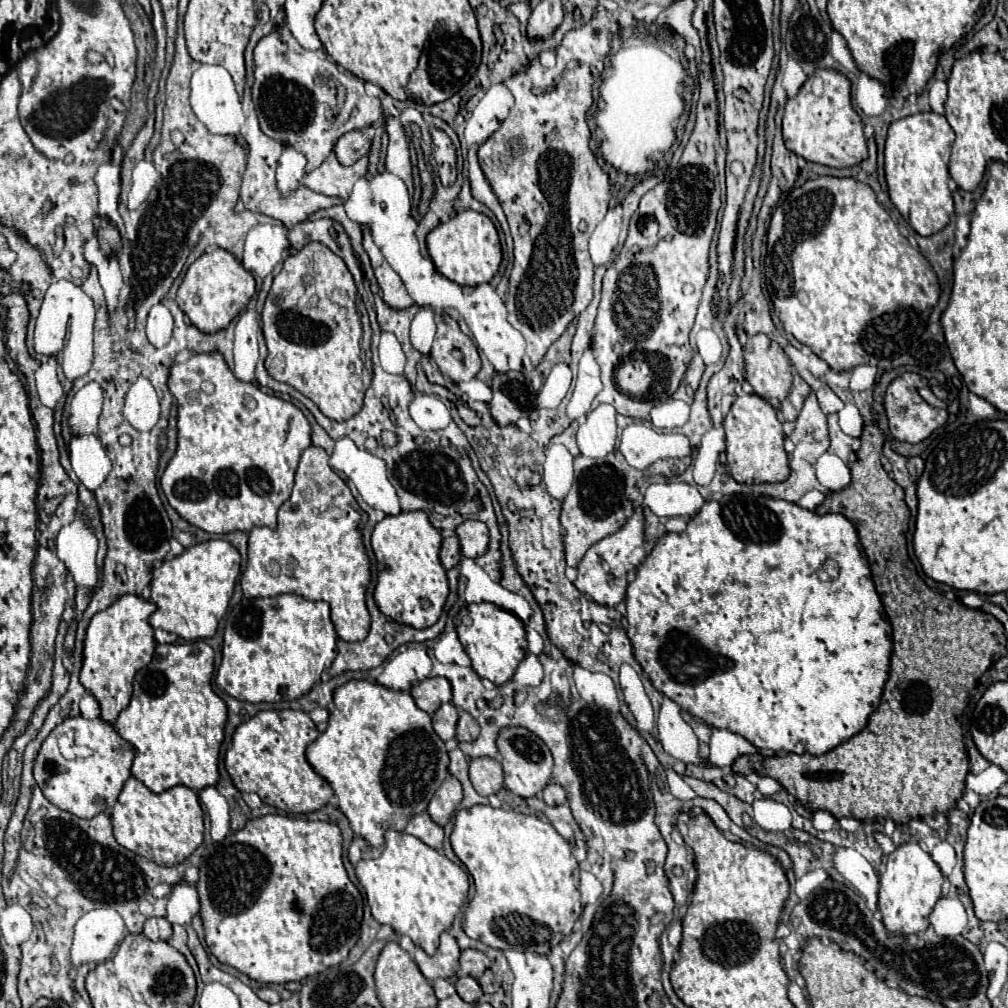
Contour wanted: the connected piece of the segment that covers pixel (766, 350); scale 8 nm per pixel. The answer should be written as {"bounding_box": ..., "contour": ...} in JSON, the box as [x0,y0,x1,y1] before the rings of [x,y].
{"bounding_box":[743,334,791,402],"contour":[[[755,334],[747,340],[743,356],[745,378],[755,394],[783,402],[791,390],[791,362],[783,348],[765,334]]]}

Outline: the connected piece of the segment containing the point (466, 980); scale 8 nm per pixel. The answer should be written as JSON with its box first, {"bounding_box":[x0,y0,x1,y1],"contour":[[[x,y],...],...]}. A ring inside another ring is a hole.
{"bounding_box":[455,976,483,1004],"contour":[[[459,976],[455,988],[457,988],[457,994],[459,994],[465,1002],[469,1002],[469,1004],[475,1004],[475,1002],[483,996],[481,986],[479,986],[477,980],[471,978],[471,976]]]}

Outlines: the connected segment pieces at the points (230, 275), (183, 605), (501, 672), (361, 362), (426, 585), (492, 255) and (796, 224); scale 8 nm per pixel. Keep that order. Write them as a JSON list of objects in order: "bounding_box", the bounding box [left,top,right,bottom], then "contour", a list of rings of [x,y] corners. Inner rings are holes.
[{"bounding_box":[177,248,255,334],"contour":[[[217,248],[213,252],[205,252],[189,266],[177,290],[177,304],[189,316],[191,324],[197,326],[203,334],[215,334],[229,326],[229,322],[247,306],[253,294],[255,280],[251,272],[243,270],[241,262],[237,262],[231,252]]]},{"bounding_box":[151,540,241,640],"contour":[[[209,540],[187,548],[181,556],[163,562],[153,570],[151,602],[157,606],[151,626],[171,632],[183,640],[213,638],[219,620],[227,612],[237,576],[241,572],[239,552],[225,540]]]},{"bounding_box":[457,602,527,686],"contour":[[[491,602],[469,604],[462,607],[459,614],[466,619],[457,624],[457,632],[465,652],[471,658],[473,670],[481,678],[487,678],[497,686],[509,682],[515,674],[517,664],[527,656],[525,624],[515,618],[515,614],[511,614],[509,610],[503,610]]]},{"bounding_box":[261,242,373,420],"contour":[[[309,242],[305,248],[291,254],[285,260],[283,270],[273,278],[273,286],[261,312],[261,322],[265,344],[269,350],[269,356],[265,358],[265,368],[275,380],[297,388],[303,396],[313,400],[319,410],[331,420],[349,420],[361,410],[365,390],[369,388],[373,378],[373,332],[369,326],[369,314],[355,288],[351,272],[339,256],[335,256],[321,242]]]},{"bounding_box":[371,510,449,630],"contour":[[[423,510],[385,516],[377,522],[371,546],[379,562],[375,602],[383,614],[417,630],[429,628],[439,620],[449,594],[447,572],[439,560],[441,542],[441,532],[429,522],[429,516]]]},{"bounding_box":[427,210,503,286],"contour":[[[475,210],[457,212],[455,218],[431,230],[431,234],[427,236],[427,250],[431,260],[435,262],[435,268],[459,286],[477,286],[489,282],[497,274],[503,258],[495,224],[489,216]]]},{"bounding_box":[765,176,941,370],"contour":[[[819,176],[815,180],[807,180],[803,186],[789,192],[783,204],[779,204],[773,212],[769,232],[767,232],[767,256],[765,256],[765,284],[773,308],[785,328],[785,332],[793,334],[801,344],[809,346],[821,360],[829,364],[831,370],[853,370],[859,364],[877,366],[881,360],[895,360],[923,334],[929,314],[939,300],[941,286],[937,280],[935,270],[927,262],[927,258],[915,250],[905,236],[901,236],[897,224],[889,218],[883,206],[877,202],[877,196],[871,186],[855,180],[855,178],[833,178],[833,176]]]}]

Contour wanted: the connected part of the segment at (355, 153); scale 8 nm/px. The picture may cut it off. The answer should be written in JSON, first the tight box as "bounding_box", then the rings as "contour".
{"bounding_box":[335,132,369,166],"contour":[[[351,132],[351,134],[343,134],[339,138],[339,142],[335,144],[335,154],[337,160],[343,166],[351,166],[355,164],[361,156],[365,156],[369,152],[369,140],[365,136],[365,132]]]}

